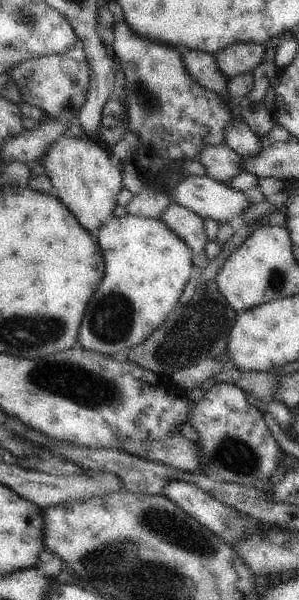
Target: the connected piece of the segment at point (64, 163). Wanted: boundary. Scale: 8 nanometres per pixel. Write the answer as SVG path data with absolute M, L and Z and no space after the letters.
M61 135L51 144L42 163L53 183L54 197L72 212L85 230L98 235L101 227L114 216L119 191L123 188L120 166L92 138L70 138L65 135Z

